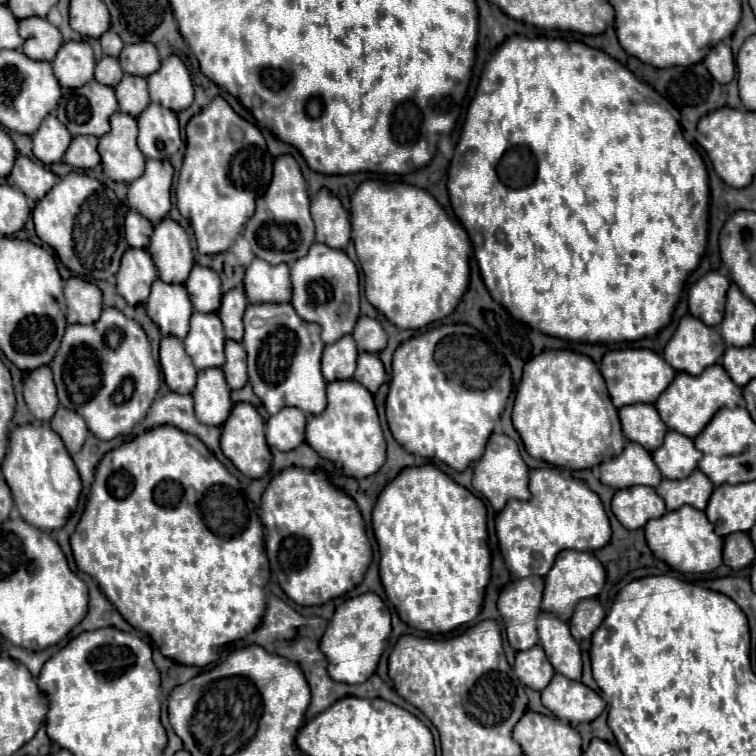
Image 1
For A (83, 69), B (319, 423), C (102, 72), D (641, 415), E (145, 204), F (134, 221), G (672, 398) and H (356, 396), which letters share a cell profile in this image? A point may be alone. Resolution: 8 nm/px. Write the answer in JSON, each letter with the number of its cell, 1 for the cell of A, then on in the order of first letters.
{"A":1,"B":2,"C":3,"D":4,"E":5,"F":6,"G":7,"H":2}

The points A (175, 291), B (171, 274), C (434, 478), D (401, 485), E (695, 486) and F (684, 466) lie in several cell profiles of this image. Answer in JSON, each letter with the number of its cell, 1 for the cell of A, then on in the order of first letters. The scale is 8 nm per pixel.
{"A":1,"B":2,"C":3,"D":3,"E":4,"F":5}

